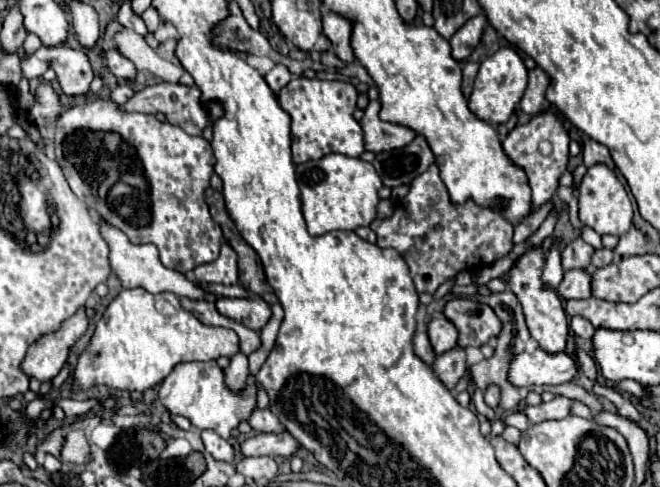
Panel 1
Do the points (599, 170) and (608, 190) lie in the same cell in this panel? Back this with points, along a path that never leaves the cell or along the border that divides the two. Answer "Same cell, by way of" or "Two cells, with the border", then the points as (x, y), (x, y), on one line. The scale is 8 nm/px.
Same cell, by way of (608, 180)

